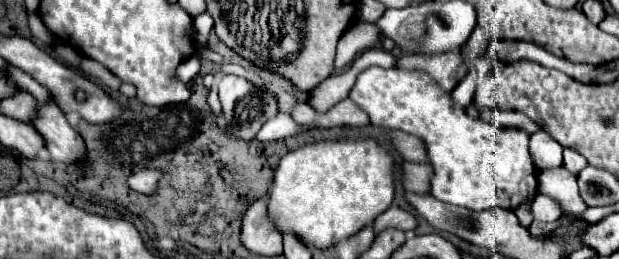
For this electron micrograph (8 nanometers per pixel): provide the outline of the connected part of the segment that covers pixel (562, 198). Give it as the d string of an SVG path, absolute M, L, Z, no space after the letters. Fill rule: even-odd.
M563 167L545 169L539 174L539 192L552 196L563 208L563 217L587 209L579 195L577 176L567 173Z

